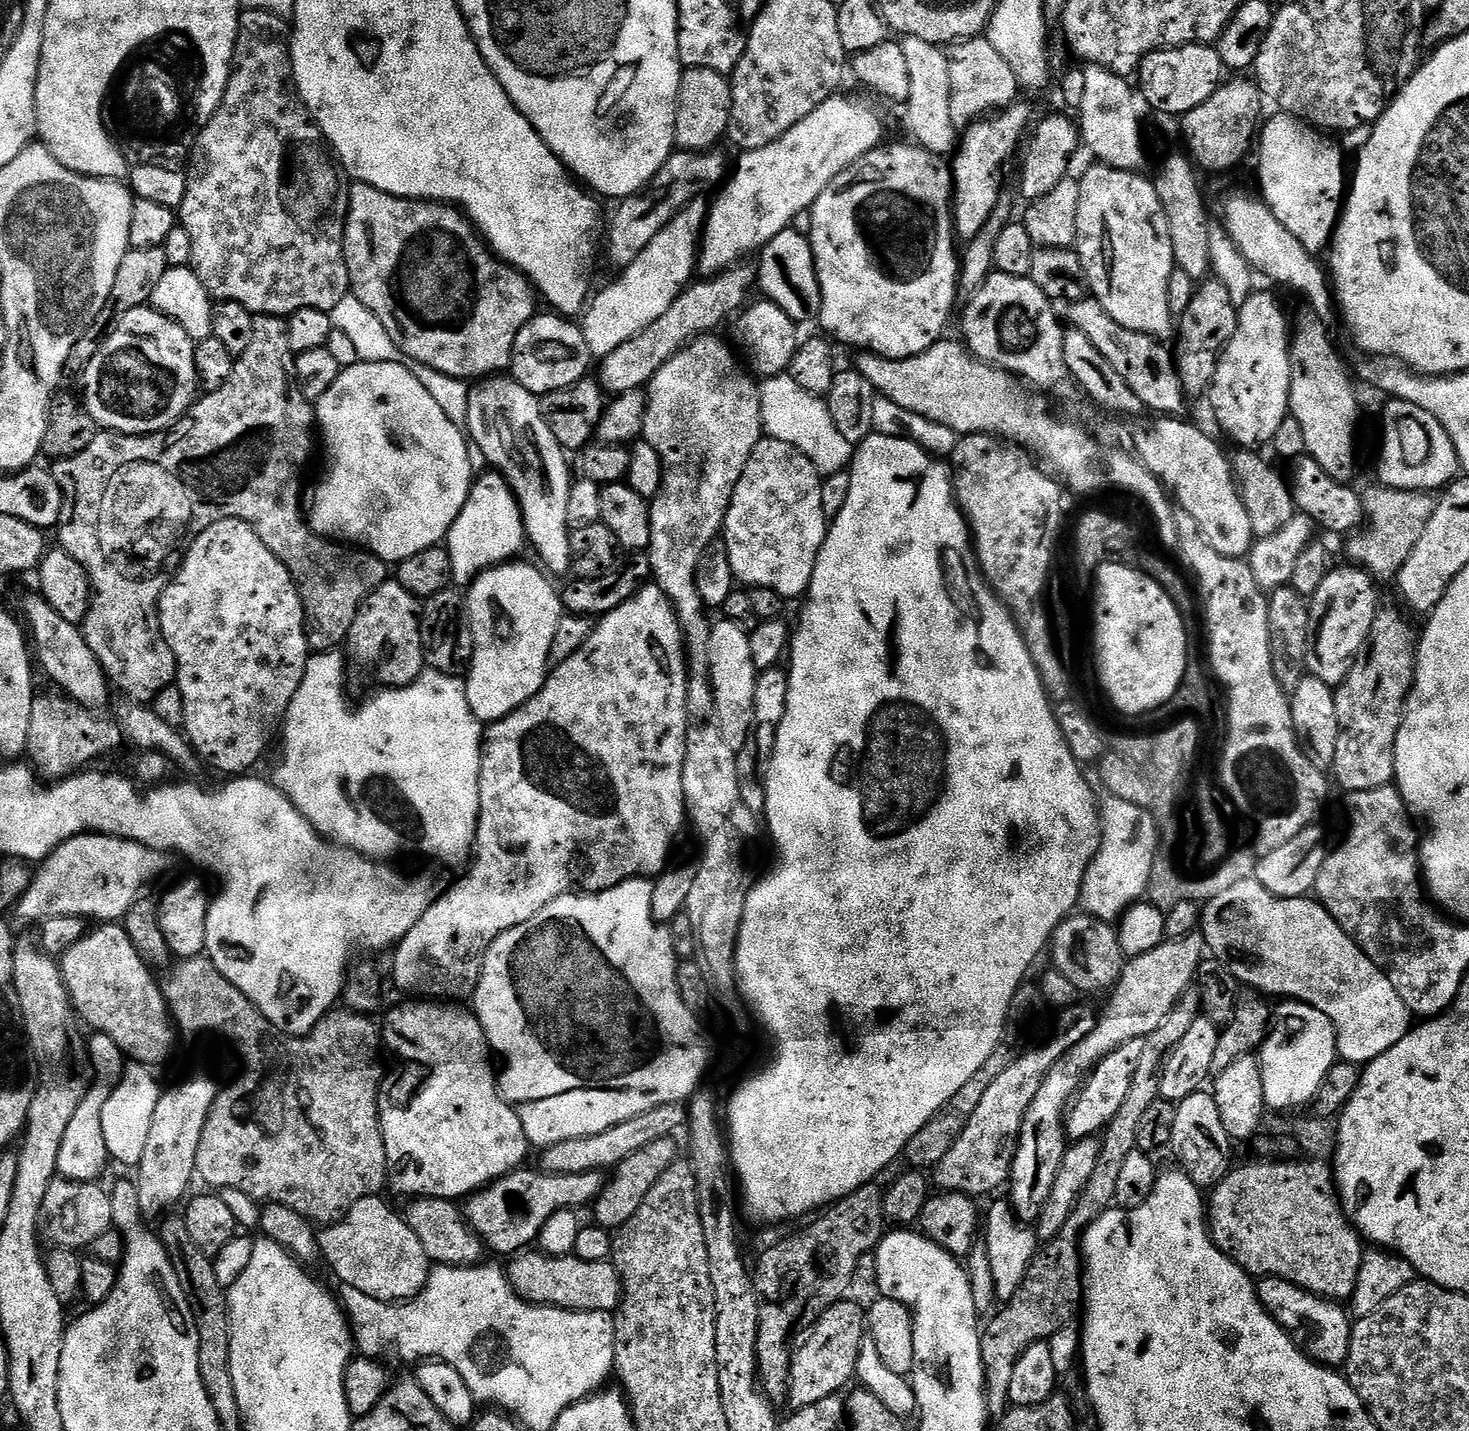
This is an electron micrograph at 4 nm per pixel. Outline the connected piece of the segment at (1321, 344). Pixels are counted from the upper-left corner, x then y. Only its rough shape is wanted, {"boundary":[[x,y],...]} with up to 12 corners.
{"boundary":[[1326,321],[1291,333],[1290,416],[1330,478],[1356,472],[1357,385]]}

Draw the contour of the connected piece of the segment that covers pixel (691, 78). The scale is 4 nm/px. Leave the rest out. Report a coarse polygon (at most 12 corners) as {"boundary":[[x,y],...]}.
{"boundary":[[684,68],[676,148],[717,147],[732,122],[723,72]]}

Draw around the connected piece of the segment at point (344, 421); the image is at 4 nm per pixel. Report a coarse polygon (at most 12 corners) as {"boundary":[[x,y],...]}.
{"boundary":[[407,363],[315,401],[308,527],[392,566],[437,547],[470,440]]}

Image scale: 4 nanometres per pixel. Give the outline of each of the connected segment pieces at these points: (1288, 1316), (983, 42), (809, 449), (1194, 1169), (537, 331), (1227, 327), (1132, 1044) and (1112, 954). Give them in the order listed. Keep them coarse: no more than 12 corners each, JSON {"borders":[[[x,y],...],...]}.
{"borders":[[[1277,1276],[1268,1315],[1316,1363],[1347,1361],[1353,1321],[1337,1301]],[[987,38],[951,45],[953,125],[1017,103],[1010,62]],[[791,375],[759,385],[768,434],[788,434],[821,474],[845,471],[854,446],[831,410]],[[1215,1095],[1177,1103],[1171,1149],[1201,1188],[1232,1168]],[[533,316],[512,347],[511,379],[538,398],[585,379],[579,323]],[[1208,278],[1179,317],[1176,370],[1185,393],[1209,391],[1238,308]],[[1141,1041],[1093,1067],[1074,1097],[1073,1141],[1111,1125],[1130,1094]],[[1067,916],[1055,969],[1082,994],[1114,988],[1126,963],[1109,921]]]}

